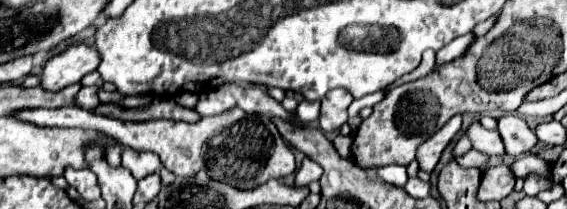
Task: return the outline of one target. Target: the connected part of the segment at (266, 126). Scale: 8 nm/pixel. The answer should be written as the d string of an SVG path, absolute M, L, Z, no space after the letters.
M58 107L58 109L36 109L36 111L20 111L16 113L18 119L24 119L28 123L36 123L42 127L78 127L86 131L98 131L102 135L108 135L110 139L116 139L120 145L136 149L136 151L152 151L160 157L162 165L172 171L178 177L188 177L194 175L198 169L204 169L212 179L218 179L222 183L228 183L232 187L258 187L260 183L266 183L266 179L278 179L286 177L296 171L296 161L292 149L284 143L280 137L276 125L262 115L250 115L242 109L228 109L220 115L214 117L204 117L196 123L186 123L186 121L122 121L106 115L98 115L92 111L80 111L76 107Z

